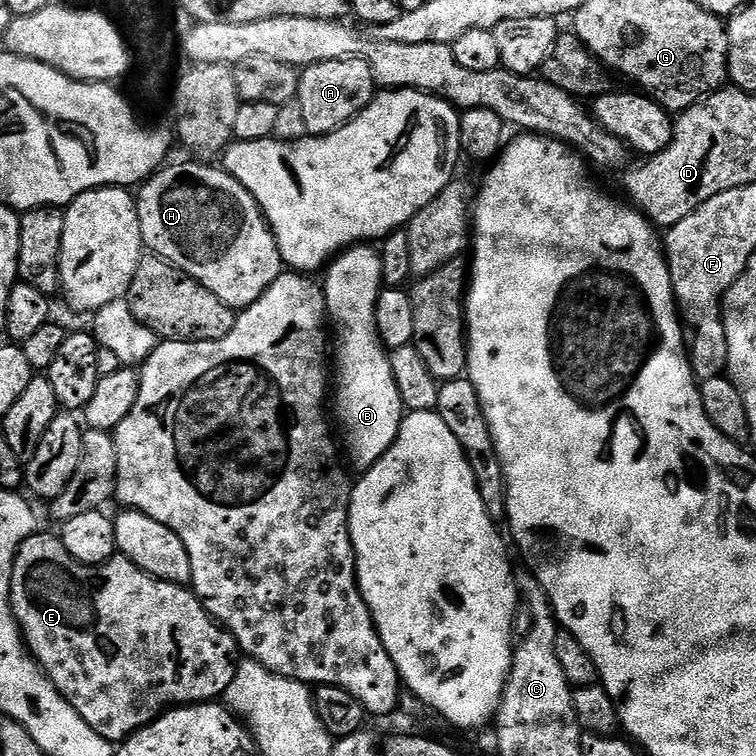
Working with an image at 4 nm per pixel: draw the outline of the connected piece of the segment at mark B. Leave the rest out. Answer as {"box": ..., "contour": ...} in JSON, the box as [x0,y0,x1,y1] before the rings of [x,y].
{"box":[323,246,406,474],"contour":[[[353,246],[339,253],[327,265],[323,276],[324,307],[331,331],[334,333],[334,396],[336,392],[336,420],[344,431],[342,452],[346,460],[348,455],[347,463],[352,463],[357,468],[357,473],[363,474],[388,453],[406,415],[404,399],[394,378],[390,352],[381,342],[376,325],[376,307],[384,288],[380,253],[372,246]]]}

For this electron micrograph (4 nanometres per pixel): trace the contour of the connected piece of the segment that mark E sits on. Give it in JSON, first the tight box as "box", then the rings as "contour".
{"box":[12,530,242,742],"contour":[[[43,530],[37,531],[30,538],[22,542],[22,546],[16,552],[16,561],[12,567],[12,616],[16,625],[20,628],[20,634],[24,638],[25,645],[40,669],[50,678],[53,686],[82,714],[82,718],[102,738],[113,742],[123,742],[129,736],[133,736],[139,728],[152,724],[159,716],[177,707],[190,704],[207,704],[216,702],[223,697],[226,686],[234,679],[236,665],[242,659],[240,648],[236,645],[236,638],[224,627],[223,624],[212,619],[212,616],[204,608],[204,602],[192,591],[191,587],[182,584],[171,584],[165,580],[156,580],[150,574],[143,572],[138,566],[134,566],[132,560],[125,556],[115,555],[104,564],[83,564],[74,558],[62,546],[59,535]]]}

